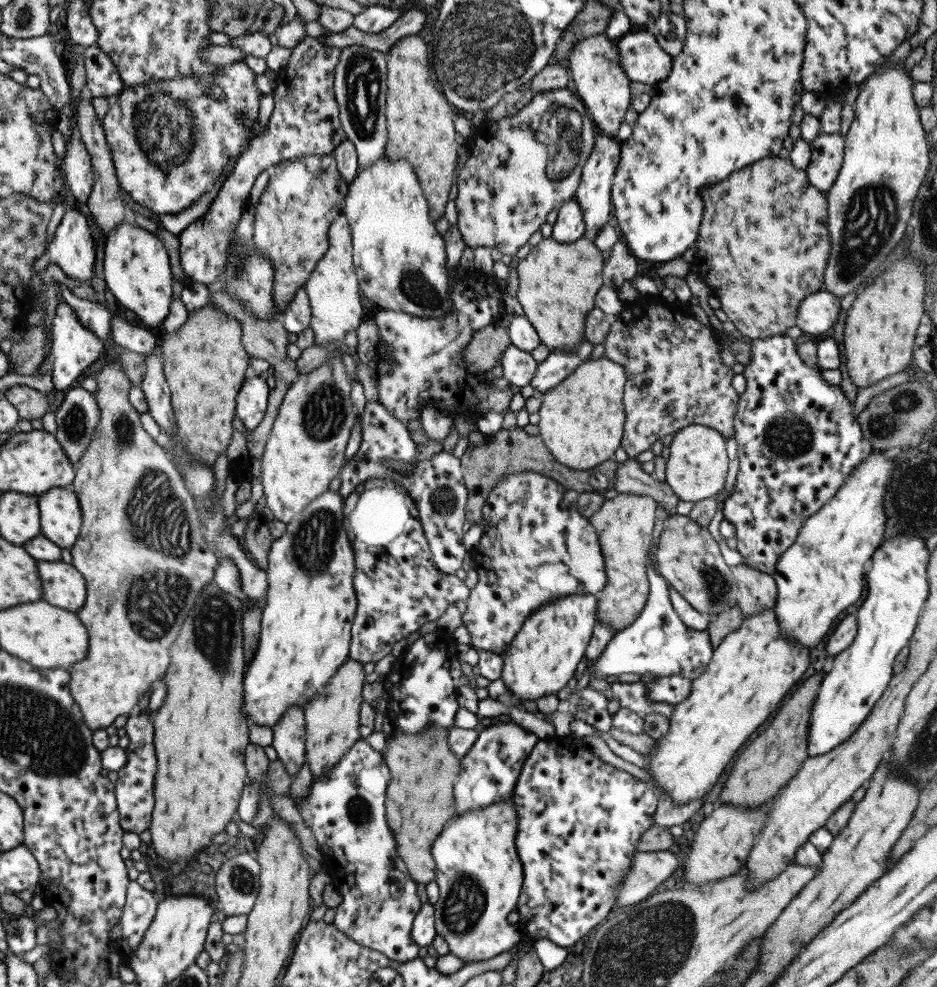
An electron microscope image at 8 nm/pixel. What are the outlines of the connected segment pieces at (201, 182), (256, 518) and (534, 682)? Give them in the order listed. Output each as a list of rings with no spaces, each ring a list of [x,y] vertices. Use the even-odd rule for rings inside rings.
[[[245,59],[234,64],[226,64],[226,67],[216,66],[216,71],[206,79],[206,81],[198,81],[194,77],[178,77],[176,79],[160,79],[160,81],[152,81],[152,83],[142,83],[136,87],[125,89],[120,95],[113,100],[113,105],[108,113],[102,119],[102,127],[106,135],[106,142],[112,155],[116,177],[122,191],[130,195],[132,200],[135,200],[143,207],[150,209],[156,214],[176,214],[190,208],[192,204],[198,202],[199,198],[211,190],[220,176],[223,174],[222,170],[226,168],[226,164],[232,160],[236,162],[237,158],[242,154],[250,141],[257,136],[257,132],[250,131],[254,124],[258,124],[260,97],[262,93],[259,92],[256,84],[256,73],[248,67]],[[212,84],[218,84],[225,93],[224,100],[216,100],[211,98],[210,88]]]
[[[252,513],[246,522],[246,531],[241,539],[249,558],[262,570],[268,567],[268,556],[275,542],[270,533],[270,522],[264,513],[254,513],[254,515]]]
[[[576,594],[576,596],[562,596],[554,602],[540,605],[531,615],[526,617],[522,628],[514,635],[507,651],[503,655],[503,668],[501,679],[506,683],[514,696],[521,701],[538,700],[545,694],[557,694],[561,688],[568,684],[568,680],[579,672],[579,663],[584,661],[586,647],[590,642],[593,628],[598,618],[597,595]]]

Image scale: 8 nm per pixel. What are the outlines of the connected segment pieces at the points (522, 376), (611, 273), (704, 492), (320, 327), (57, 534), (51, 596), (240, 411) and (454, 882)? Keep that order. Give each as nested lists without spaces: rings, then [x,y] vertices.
[[[510,345],[502,355],[501,366],[503,377],[514,386],[528,386],[535,375],[539,362],[524,350]]]
[[[618,241],[611,250],[611,257],[603,268],[602,284],[618,290],[625,281],[631,280],[638,274],[636,272],[637,257],[630,248]]]
[[[691,424],[676,433],[669,448],[665,482],[680,500],[695,503],[712,498],[723,490],[728,474],[728,457],[726,440],[720,432],[701,424]]]
[[[338,215],[329,228],[329,247],[324,256],[316,263],[315,270],[305,282],[311,306],[311,328],[315,330],[315,344],[326,341],[344,343],[344,336],[350,330],[360,331],[366,324],[361,301],[361,290],[353,265],[353,242],[347,218]]]
[[[52,488],[38,495],[41,534],[60,548],[76,544],[83,514],[72,488]]]
[[[36,561],[36,566],[40,573],[44,601],[70,612],[76,612],[84,606],[87,583],[72,564]]]
[[[249,372],[236,395],[235,414],[251,432],[264,418],[270,391],[266,375]]]
[[[511,800],[498,802],[456,815],[432,844],[439,886],[439,899],[433,906],[435,927],[449,944],[449,952],[464,959],[465,966],[498,956],[523,938],[519,925],[512,926],[506,919],[510,911],[516,910],[524,882],[515,843],[518,823]]]

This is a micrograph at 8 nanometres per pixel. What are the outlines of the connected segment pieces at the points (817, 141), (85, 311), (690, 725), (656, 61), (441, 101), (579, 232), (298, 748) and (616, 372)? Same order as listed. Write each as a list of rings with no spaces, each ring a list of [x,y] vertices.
[[[822,132],[810,142],[811,159],[805,168],[808,182],[827,194],[834,187],[843,165],[845,137],[839,133]]]
[[[60,284],[61,297],[76,313],[78,322],[88,328],[100,340],[106,340],[110,334],[112,313],[106,305],[87,298],[75,296],[64,284]]]
[[[764,609],[746,617],[736,630],[723,638],[713,650],[711,662],[706,670],[691,681],[692,690],[688,698],[675,705],[668,732],[664,738],[656,739],[656,749],[647,757],[651,770],[645,770],[654,776],[654,780],[668,794],[674,806],[700,799],[714,788],[714,784],[720,780],[728,764],[746,744],[750,734],[754,734],[758,726],[764,724],[768,716],[781,706],[784,695],[791,692],[792,686],[808,670],[809,652],[809,648],[787,639],[774,609]]]
[[[646,30],[625,33],[616,40],[618,60],[630,82],[656,86],[666,80],[672,69],[670,57]]]
[[[418,34],[405,36],[404,39],[392,45],[388,52],[388,90],[385,94],[386,127],[388,131],[387,145],[385,146],[386,158],[391,161],[406,159],[415,170],[416,178],[420,182],[422,192],[427,198],[429,215],[432,222],[444,217],[444,209],[450,198],[448,194],[454,185],[454,162],[457,159],[459,144],[456,143],[454,120],[461,114],[459,110],[448,103],[442,92],[436,90],[434,82],[430,80],[430,66],[428,66],[428,48],[426,42]]]
[[[570,199],[560,204],[551,234],[560,243],[571,243],[586,235],[587,226],[578,201]]]
[[[289,706],[273,726],[273,743],[271,744],[291,774],[293,782],[296,773],[306,760],[306,723],[305,709],[301,706]]]
[[[605,354],[597,360],[588,358],[587,361],[580,363],[580,366],[567,376],[560,384],[557,384],[553,389],[546,391],[542,395],[542,404],[539,408],[540,421],[537,424],[539,428],[540,438],[544,441],[546,448],[554,455],[558,462],[569,466],[570,468],[582,471],[591,472],[595,466],[614,458],[614,453],[621,446],[623,430],[625,427],[625,406],[623,403],[624,387],[626,384],[627,374],[624,365],[618,364],[616,361],[610,360]]]

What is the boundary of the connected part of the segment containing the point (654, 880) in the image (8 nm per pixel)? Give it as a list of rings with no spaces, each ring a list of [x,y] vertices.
[[[671,851],[637,852],[621,886],[617,886],[615,906],[628,906],[646,900],[656,886],[678,870],[678,858]]]

